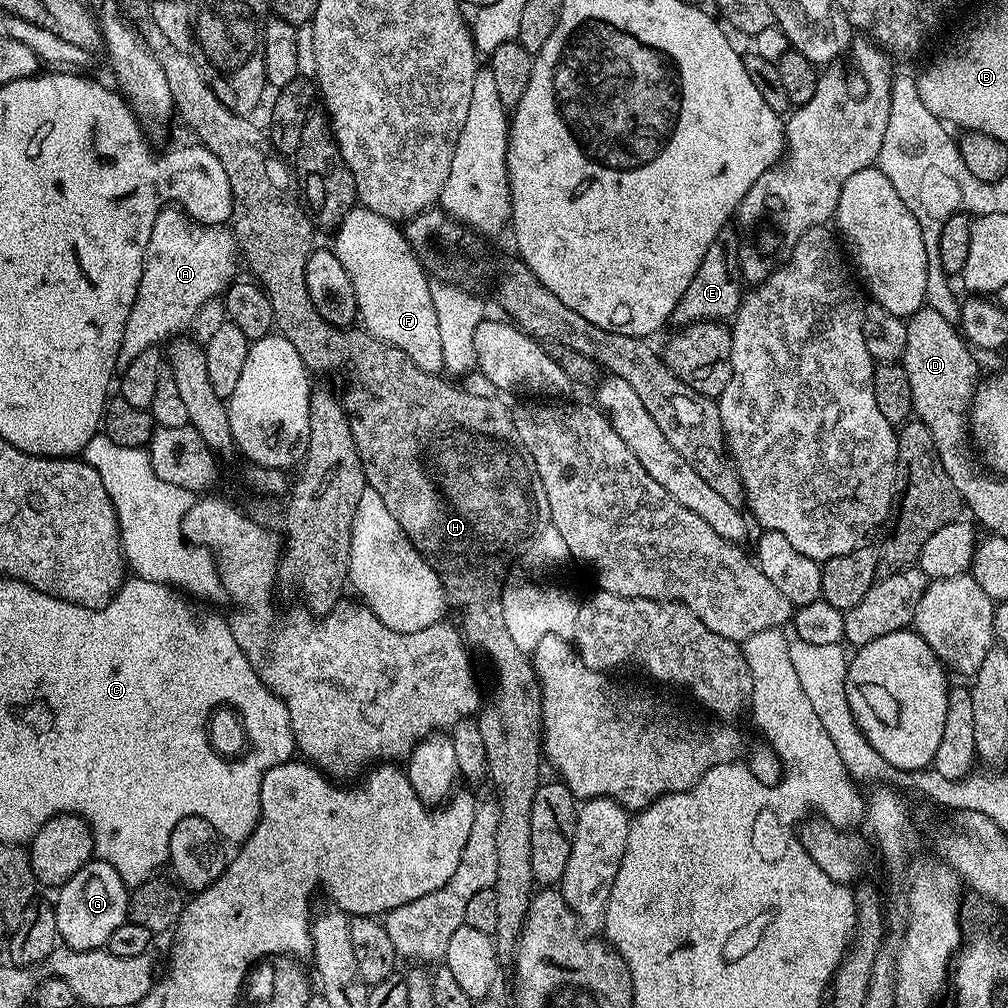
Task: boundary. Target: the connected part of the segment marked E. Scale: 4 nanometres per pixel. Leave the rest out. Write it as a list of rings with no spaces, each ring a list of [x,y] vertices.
[[[732,230],[722,231],[710,246],[710,250],[706,250],[706,258],[702,258],[702,266],[698,266],[698,274],[694,274],[690,286],[686,286],[686,294],[682,294],[674,313],[675,323],[687,326],[700,321],[724,322],[735,317],[742,299],[740,287],[745,287],[745,284],[744,275],[740,272],[737,233]]]

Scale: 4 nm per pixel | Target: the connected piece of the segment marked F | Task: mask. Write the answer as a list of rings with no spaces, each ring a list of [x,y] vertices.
[[[357,206],[348,211],[339,228],[335,229],[336,241],[331,241],[330,247],[336,253],[338,262],[346,266],[346,274],[350,274],[363,331],[378,338],[382,343],[405,352],[409,360],[413,360],[423,372],[436,374],[443,369],[444,363],[442,337],[438,331],[438,314],[434,314],[434,302],[430,298],[430,276],[413,252],[407,235],[396,228],[399,227],[394,226],[393,221],[384,220],[382,214],[374,214],[374,210]]]

